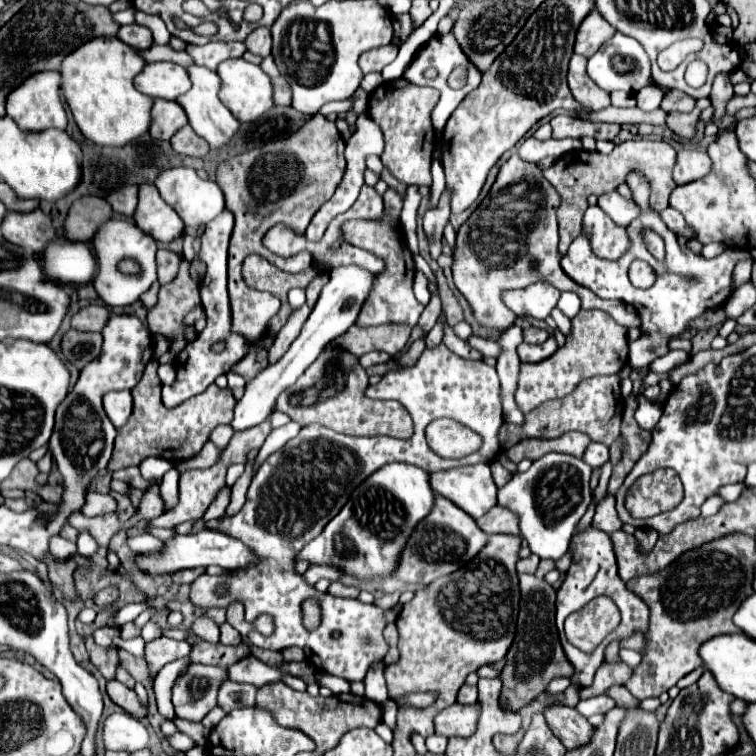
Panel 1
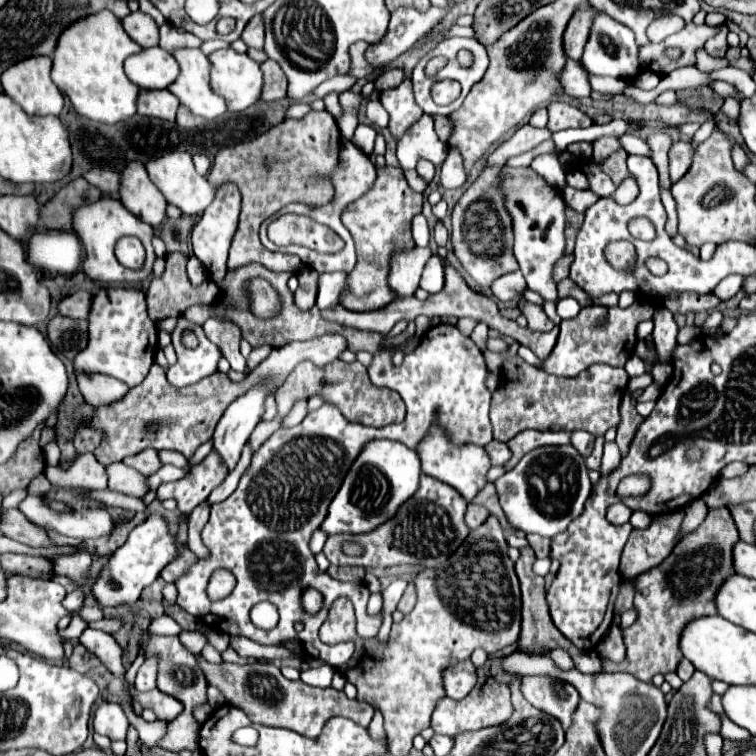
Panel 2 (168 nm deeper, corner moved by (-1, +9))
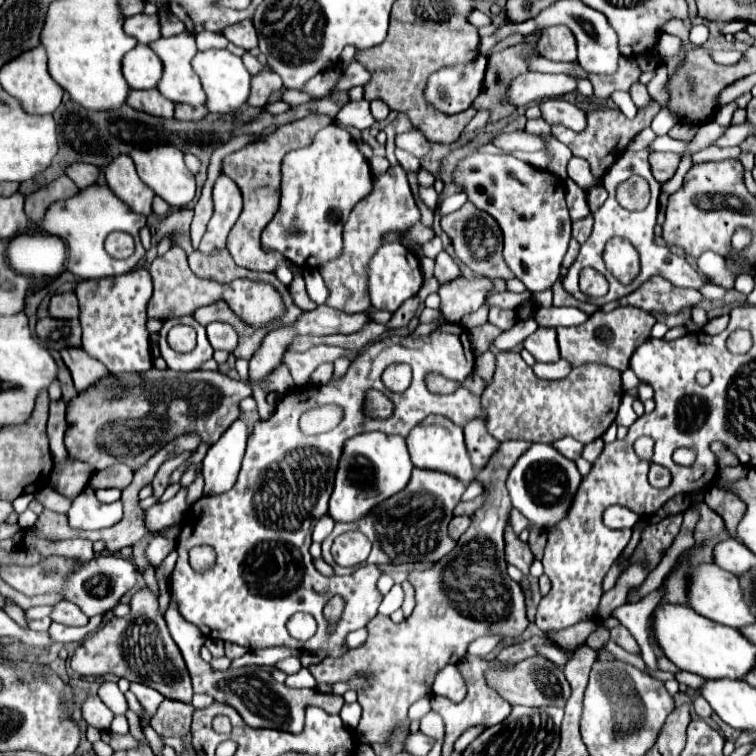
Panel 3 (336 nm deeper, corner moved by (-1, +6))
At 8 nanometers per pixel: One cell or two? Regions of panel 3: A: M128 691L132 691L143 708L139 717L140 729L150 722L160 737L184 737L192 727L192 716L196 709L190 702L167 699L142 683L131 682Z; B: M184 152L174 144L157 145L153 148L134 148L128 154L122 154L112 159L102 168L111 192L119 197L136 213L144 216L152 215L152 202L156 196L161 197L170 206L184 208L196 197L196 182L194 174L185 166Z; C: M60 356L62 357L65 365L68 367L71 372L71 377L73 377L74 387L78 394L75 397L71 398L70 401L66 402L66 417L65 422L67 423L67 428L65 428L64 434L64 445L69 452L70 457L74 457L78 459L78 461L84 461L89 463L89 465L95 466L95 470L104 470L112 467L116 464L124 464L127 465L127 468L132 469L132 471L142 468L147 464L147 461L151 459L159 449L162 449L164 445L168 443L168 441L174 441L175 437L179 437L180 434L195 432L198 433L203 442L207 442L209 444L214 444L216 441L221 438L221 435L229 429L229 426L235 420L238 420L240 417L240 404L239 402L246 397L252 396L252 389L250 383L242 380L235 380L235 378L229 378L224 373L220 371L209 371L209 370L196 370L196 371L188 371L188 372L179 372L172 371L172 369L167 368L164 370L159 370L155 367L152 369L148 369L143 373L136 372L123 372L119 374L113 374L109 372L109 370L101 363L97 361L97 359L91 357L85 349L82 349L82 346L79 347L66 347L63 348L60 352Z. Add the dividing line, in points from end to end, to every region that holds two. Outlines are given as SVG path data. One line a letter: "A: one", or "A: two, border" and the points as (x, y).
A: two, border (166, 698), (160, 703), (150, 722)
B: two, border (128, 153), (136, 173), (152, 190), (155, 196)
C: two, border (109, 373), (93, 383), (78, 392)

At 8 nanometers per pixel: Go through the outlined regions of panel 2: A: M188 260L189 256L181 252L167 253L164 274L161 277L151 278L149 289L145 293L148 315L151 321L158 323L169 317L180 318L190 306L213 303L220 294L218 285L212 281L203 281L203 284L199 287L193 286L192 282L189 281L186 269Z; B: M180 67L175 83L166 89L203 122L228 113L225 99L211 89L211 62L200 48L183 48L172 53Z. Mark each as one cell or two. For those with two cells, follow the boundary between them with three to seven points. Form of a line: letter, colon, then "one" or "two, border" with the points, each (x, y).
A: one
B: one

